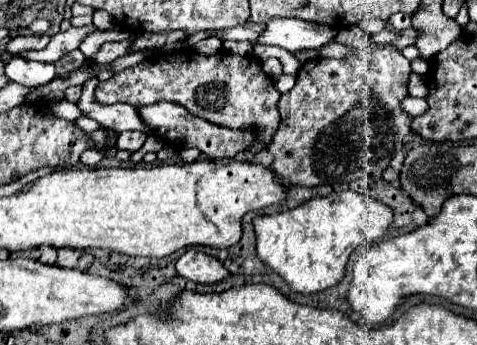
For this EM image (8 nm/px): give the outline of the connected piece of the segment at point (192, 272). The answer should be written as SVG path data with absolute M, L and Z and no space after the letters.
M188 249L178 261L176 261L178 275L194 281L194 283L218 283L222 281L228 271L226 267L212 255Z

